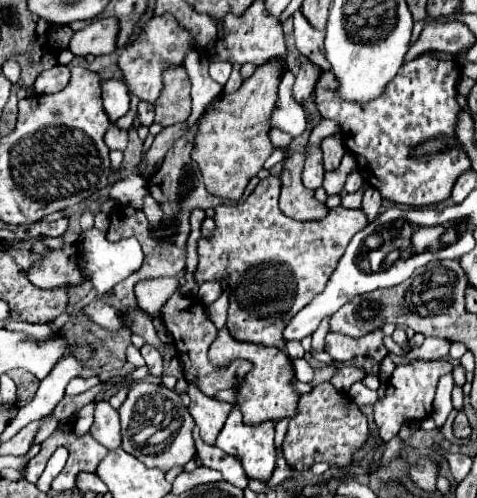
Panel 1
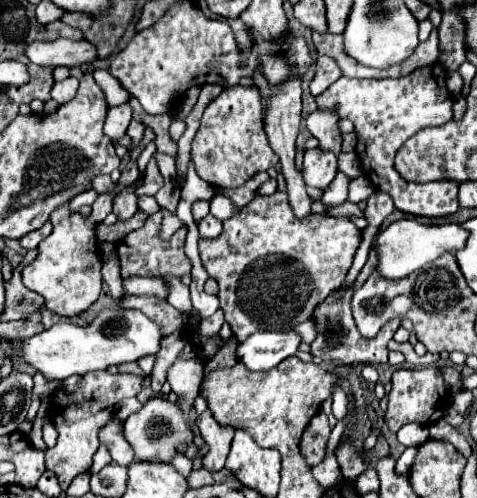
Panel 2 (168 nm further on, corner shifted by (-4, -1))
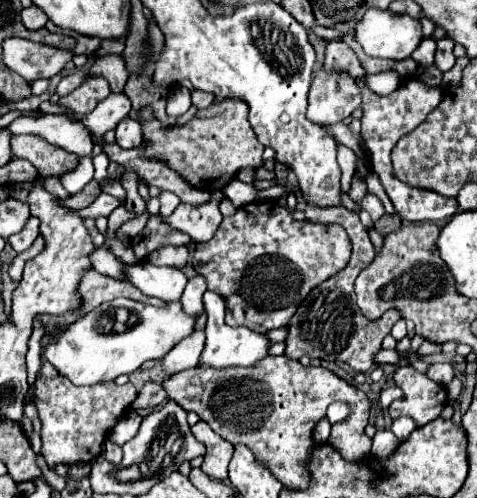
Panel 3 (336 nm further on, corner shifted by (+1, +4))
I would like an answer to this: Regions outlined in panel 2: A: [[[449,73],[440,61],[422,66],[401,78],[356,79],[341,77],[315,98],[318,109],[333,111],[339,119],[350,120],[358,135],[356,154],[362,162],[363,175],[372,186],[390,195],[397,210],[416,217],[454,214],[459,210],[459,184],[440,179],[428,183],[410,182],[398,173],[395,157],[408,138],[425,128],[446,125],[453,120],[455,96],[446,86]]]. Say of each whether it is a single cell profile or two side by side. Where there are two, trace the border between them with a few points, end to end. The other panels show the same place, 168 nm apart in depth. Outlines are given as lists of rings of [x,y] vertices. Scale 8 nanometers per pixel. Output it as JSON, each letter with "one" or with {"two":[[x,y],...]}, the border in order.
{"A":"one"}

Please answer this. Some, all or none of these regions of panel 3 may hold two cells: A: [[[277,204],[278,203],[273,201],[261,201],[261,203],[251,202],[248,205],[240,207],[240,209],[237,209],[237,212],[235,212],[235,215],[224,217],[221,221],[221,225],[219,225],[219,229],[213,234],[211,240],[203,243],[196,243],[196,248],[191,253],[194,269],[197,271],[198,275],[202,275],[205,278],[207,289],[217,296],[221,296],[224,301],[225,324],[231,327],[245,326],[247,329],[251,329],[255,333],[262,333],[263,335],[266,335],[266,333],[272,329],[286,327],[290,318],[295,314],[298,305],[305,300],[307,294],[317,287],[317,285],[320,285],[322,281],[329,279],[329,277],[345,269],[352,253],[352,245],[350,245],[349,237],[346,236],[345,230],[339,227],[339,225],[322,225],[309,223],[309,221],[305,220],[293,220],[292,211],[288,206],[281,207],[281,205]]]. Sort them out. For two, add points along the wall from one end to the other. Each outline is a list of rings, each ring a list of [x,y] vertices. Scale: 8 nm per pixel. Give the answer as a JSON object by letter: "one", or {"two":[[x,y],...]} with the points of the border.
{"A":"one"}

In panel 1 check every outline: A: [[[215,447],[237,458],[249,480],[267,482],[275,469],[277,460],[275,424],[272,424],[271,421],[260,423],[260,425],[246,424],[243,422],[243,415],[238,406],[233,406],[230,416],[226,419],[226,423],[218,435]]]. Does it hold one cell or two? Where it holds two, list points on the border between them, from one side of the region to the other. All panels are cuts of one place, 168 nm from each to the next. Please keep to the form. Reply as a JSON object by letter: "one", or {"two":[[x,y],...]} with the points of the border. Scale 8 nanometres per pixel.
{"A":"one"}

